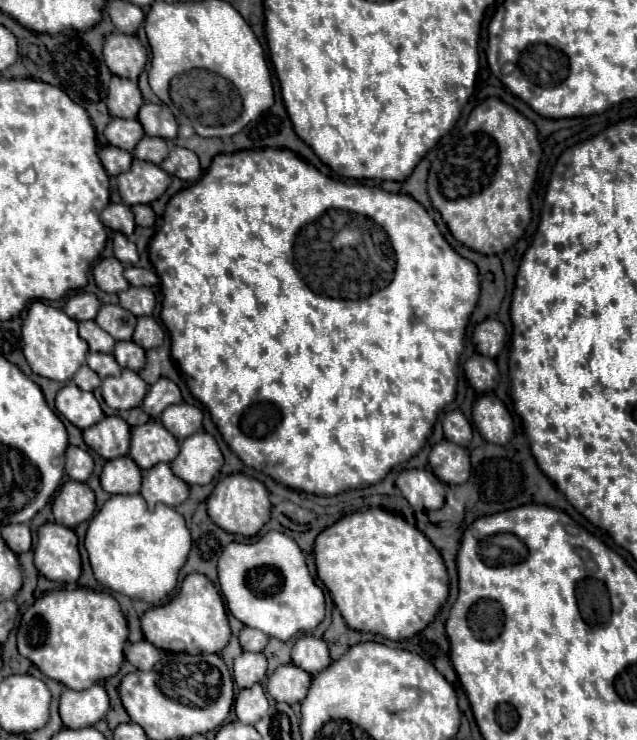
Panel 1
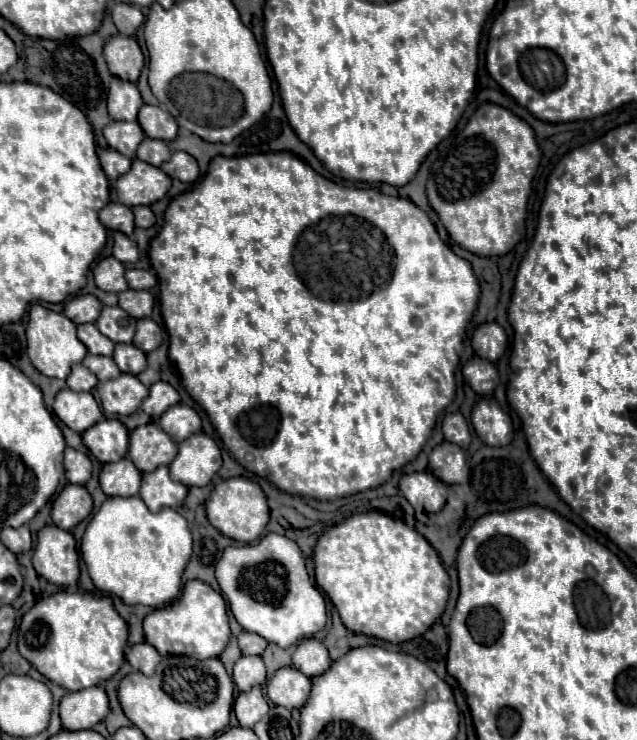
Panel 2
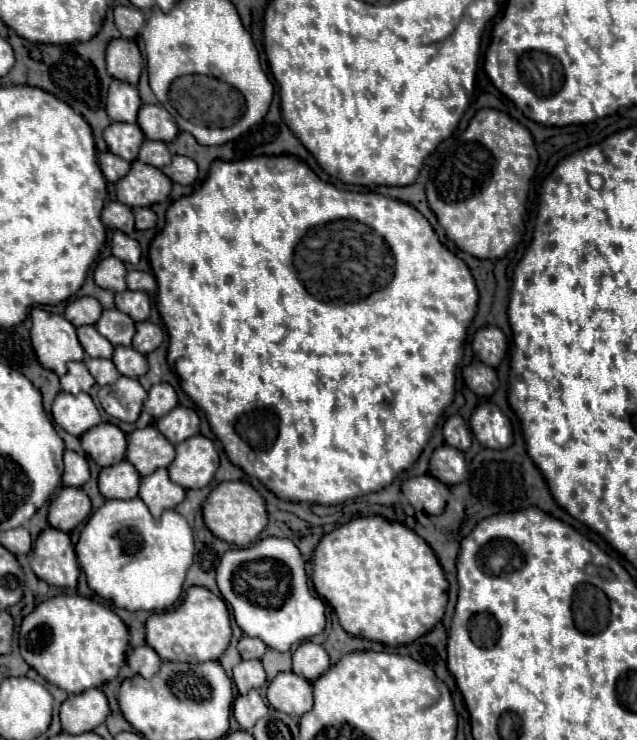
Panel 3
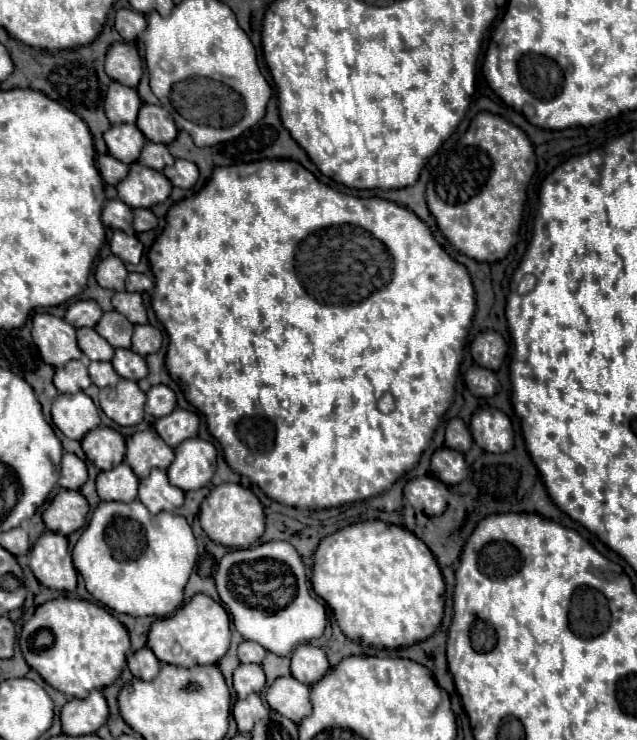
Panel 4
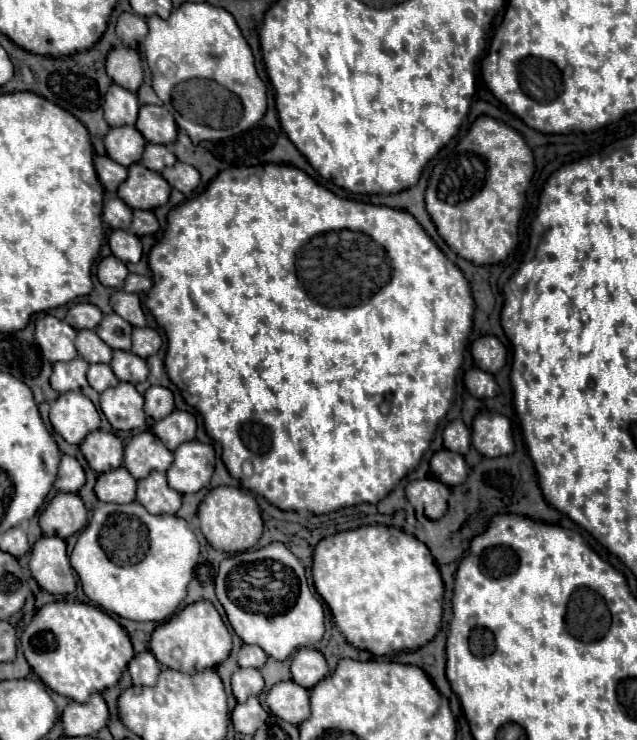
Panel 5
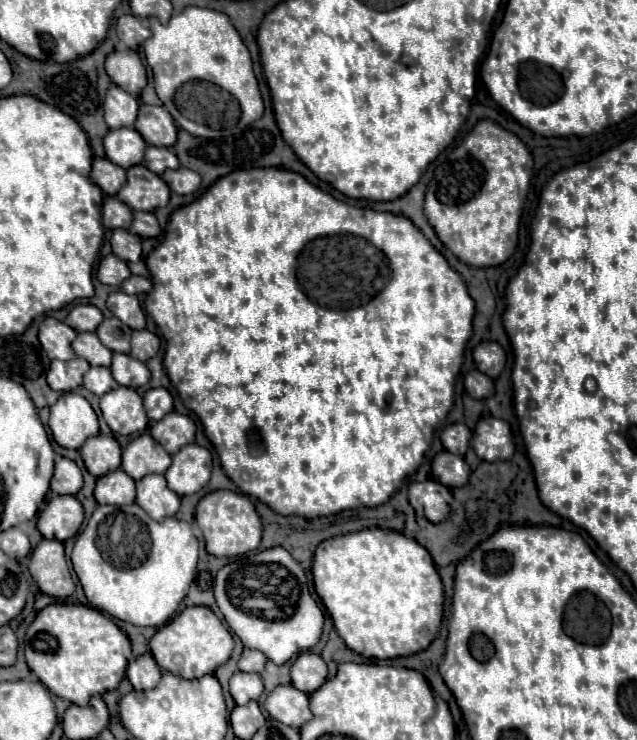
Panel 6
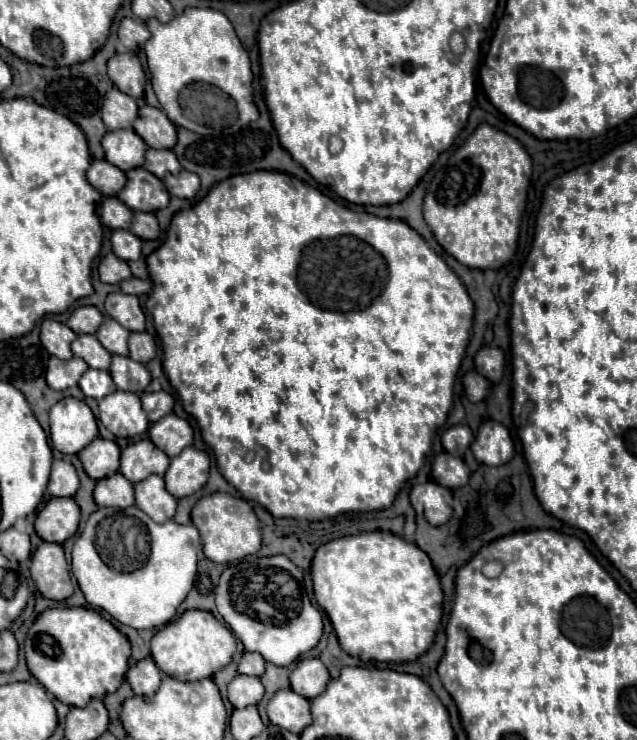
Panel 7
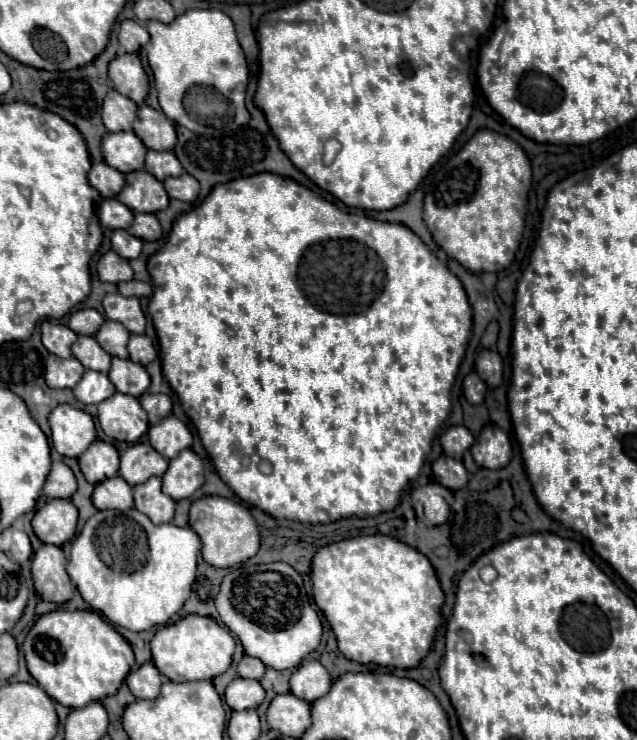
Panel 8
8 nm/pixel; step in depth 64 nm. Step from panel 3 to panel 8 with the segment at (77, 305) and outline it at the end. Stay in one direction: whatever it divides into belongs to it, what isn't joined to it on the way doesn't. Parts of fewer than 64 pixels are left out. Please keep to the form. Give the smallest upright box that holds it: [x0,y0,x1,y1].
[68,308,104,336]

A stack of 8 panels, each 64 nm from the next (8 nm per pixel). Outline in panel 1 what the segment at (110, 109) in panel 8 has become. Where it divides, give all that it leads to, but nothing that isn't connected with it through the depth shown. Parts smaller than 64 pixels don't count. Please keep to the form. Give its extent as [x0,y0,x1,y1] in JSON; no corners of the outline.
[108,76,144,118]

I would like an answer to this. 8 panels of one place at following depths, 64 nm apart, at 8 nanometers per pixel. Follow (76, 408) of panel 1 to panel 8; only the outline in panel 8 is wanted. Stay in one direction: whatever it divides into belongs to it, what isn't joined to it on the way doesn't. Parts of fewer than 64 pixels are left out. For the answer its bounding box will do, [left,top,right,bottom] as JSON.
[50,404,96,458]

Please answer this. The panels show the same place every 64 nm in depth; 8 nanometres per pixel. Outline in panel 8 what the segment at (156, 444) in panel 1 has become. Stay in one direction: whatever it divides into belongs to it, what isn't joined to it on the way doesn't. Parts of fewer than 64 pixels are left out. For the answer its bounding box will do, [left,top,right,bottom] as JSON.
[120,442,168,484]

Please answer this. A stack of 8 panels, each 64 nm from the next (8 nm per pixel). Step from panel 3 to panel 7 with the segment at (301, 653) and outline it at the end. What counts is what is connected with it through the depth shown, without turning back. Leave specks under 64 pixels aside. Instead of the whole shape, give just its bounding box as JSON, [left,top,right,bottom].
[290,658,330,698]

